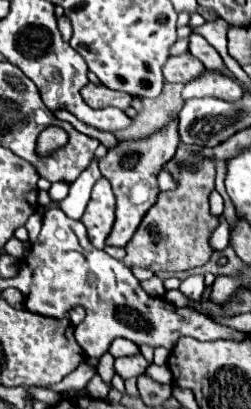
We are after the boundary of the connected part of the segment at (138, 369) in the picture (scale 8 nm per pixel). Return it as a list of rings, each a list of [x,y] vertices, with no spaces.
[[[138,354],[138,356],[126,356],[126,358],[118,358],[114,362],[114,368],[116,372],[126,380],[126,378],[132,378],[132,376],[140,376],[146,372],[146,368],[150,366],[150,362]]]

